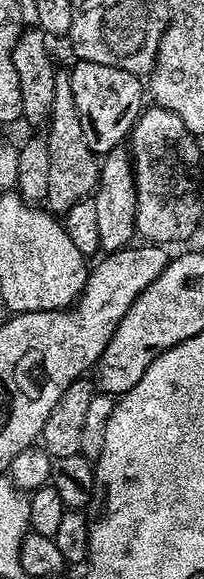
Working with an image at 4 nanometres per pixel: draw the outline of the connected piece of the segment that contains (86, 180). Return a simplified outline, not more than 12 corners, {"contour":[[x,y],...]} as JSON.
{"contour":[[58,70],[48,114],[46,206],[90,196],[101,168]]}

